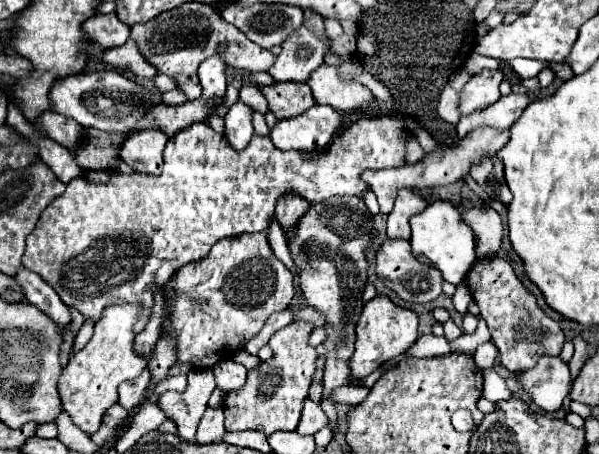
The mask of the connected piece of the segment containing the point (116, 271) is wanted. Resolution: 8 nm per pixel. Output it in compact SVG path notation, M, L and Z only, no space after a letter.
M394 113L382 117L362 117L344 129L324 153L304 157L298 151L280 151L274 147L270 137L260 135L254 135L246 149L236 151L224 135L214 133L206 123L194 123L168 139L162 175L88 171L84 173L86 177L70 181L66 191L44 209L36 229L28 235L22 267L46 279L62 297L62 303L82 313L86 323L100 321L102 311L108 305L140 305L138 321L134 323L134 333L140 333L152 317L154 293L162 289L184 265L206 259L216 241L238 237L242 233L264 231L274 217L276 201L286 195L298 195L308 203L326 201L332 195L358 197L358 189L366 189L366 181L360 179L366 169L378 171L386 167L402 167L406 163L406 141L412 135L414 133L406 123L406 115Z

